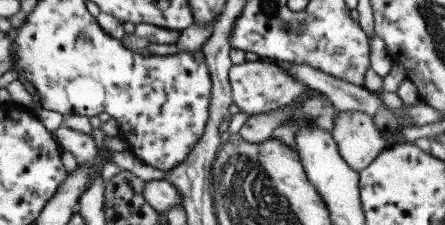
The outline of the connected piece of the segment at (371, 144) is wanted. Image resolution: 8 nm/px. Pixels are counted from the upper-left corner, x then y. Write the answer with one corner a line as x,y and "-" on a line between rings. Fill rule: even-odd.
339,111
333,118
333,130
330,136
335,141
339,156
351,170
363,170
382,150
389,144
384,136
375,128
372,116
367,116
363,112

